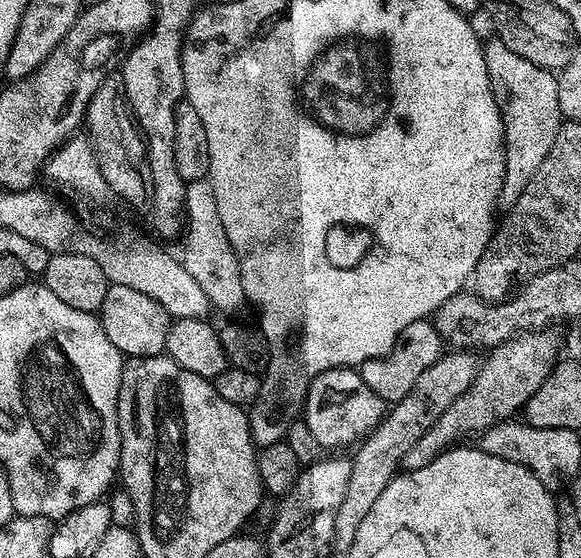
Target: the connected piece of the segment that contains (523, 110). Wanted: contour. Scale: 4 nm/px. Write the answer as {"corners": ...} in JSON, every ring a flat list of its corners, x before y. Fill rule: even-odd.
{"corners":[[498,37,486,40,483,56,491,91,495,94,503,118,505,177,502,198,513,201,523,191,526,181,533,178,537,169,541,169,541,161,549,157,549,149,553,149,553,141,557,141,559,128,565,122,564,113,559,107,559,81,554,70,522,59]]}

